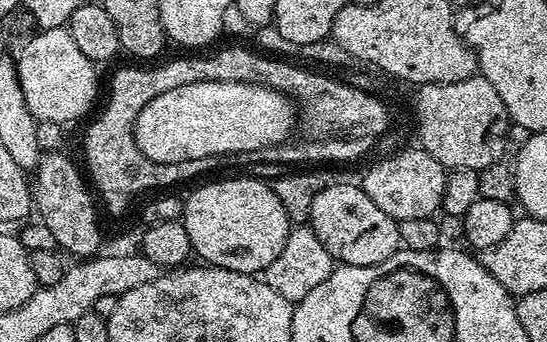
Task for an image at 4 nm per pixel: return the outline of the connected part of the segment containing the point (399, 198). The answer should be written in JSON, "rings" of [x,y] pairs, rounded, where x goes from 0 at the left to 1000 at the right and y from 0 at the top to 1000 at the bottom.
{"rings":[[[771,427],[739,430],[711,456],[687,465],[687,480],[665,509],[660,547],[704,626],[731,649],[744,640],[790,637],[810,605],[810,567],[817,503],[792,450],[779,444]]]}

